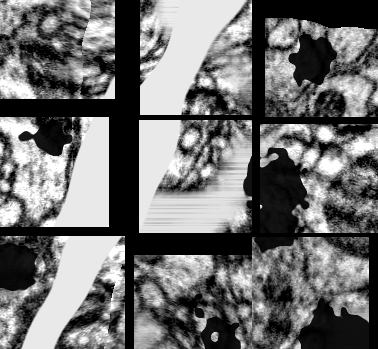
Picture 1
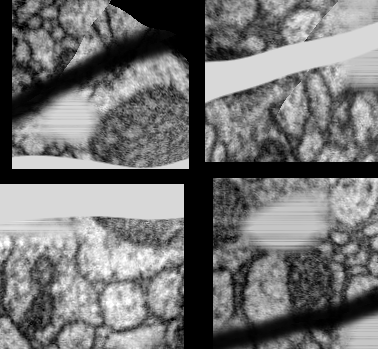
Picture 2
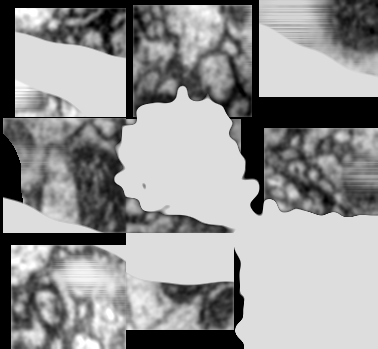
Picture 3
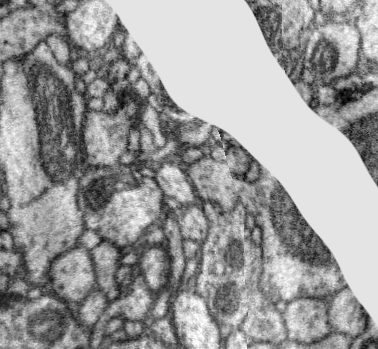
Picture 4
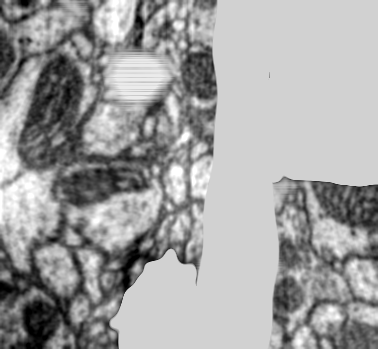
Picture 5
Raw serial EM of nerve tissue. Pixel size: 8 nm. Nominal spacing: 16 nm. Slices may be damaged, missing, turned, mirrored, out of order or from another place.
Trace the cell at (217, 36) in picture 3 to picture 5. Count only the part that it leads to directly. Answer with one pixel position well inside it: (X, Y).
(28, 124)

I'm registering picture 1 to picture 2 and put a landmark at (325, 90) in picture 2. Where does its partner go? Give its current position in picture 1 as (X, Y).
(161, 293)

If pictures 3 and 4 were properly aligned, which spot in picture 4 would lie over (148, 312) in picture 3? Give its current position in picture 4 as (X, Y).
(26, 186)

